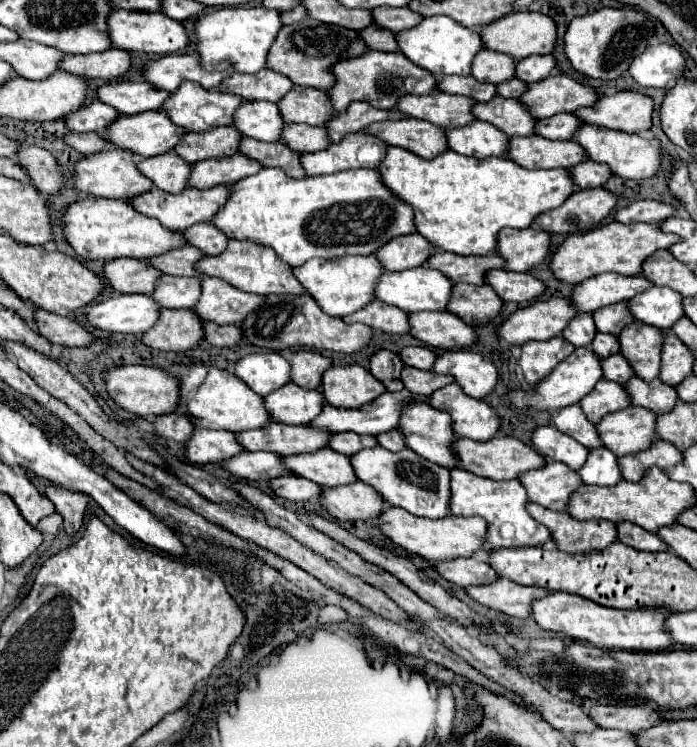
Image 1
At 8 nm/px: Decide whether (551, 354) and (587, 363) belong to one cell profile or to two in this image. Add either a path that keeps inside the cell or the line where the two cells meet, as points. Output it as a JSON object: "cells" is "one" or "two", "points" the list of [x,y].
{"cells":"two","points":[[530,388],[535,389],[542,379],[546,379],[548,375],[551,375],[554,367],[564,361],[564,359],[567,359],[574,352],[575,348]]}

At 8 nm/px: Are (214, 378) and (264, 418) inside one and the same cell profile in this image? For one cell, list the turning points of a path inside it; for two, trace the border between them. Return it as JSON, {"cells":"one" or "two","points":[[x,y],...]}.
{"cells":"one","points":[[235,405]]}

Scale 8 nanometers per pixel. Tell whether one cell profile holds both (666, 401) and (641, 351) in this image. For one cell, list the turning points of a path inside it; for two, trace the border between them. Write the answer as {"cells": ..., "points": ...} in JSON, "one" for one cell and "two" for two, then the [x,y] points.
{"cells":"two","points":[[635,376],[641,377],[644,381],[647,382],[659,378]]}

